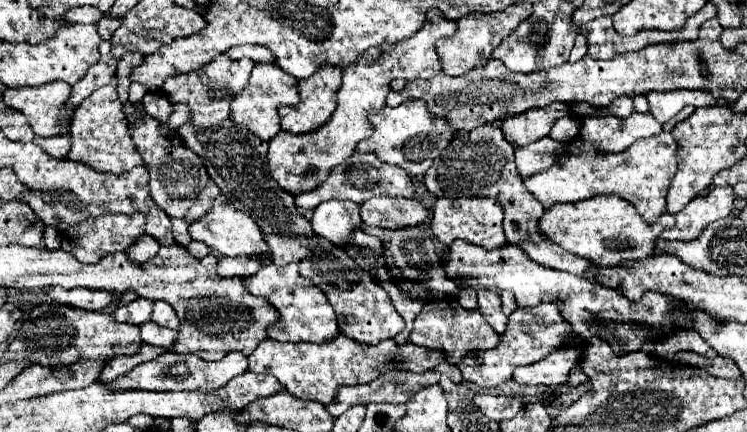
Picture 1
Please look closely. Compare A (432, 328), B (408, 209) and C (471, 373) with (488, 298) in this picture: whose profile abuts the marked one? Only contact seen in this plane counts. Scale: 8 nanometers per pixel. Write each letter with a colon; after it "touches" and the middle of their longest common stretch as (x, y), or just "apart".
A: touches (488, 323)
B: apart
C: touches (506, 325)

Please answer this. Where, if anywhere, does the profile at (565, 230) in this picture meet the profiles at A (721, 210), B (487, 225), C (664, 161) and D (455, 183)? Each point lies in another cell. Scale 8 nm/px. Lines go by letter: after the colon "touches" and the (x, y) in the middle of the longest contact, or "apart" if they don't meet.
A: touches (669, 228)
B: apart
C: touches (616, 196)
D: touches (558, 244)

